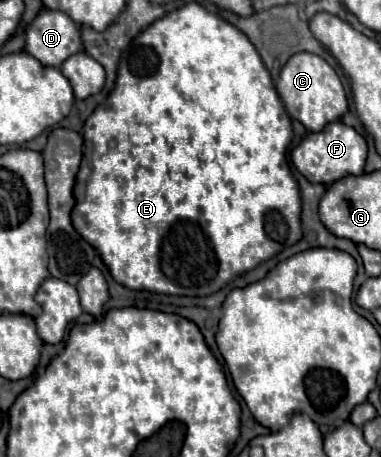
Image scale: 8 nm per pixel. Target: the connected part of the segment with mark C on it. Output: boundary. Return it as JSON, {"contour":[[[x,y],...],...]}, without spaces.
{"contour":[[[310,52],[294,54],[286,62],[286,66],[282,68],[280,78],[276,82],[276,90],[278,90],[278,96],[282,98],[288,114],[294,120],[300,120],[310,132],[320,132],[320,128],[324,128],[326,124],[340,120],[348,108],[346,92],[342,88],[338,74],[334,72],[334,68],[326,60],[322,60],[320,56],[310,54]]]}

